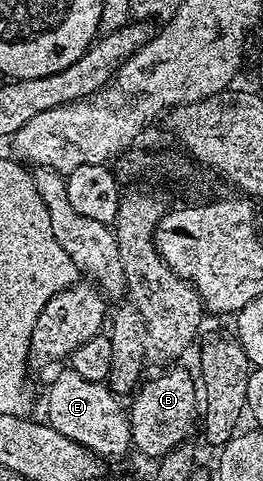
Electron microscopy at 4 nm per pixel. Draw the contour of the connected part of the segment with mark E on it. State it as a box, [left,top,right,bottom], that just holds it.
[46,367,132,458]

